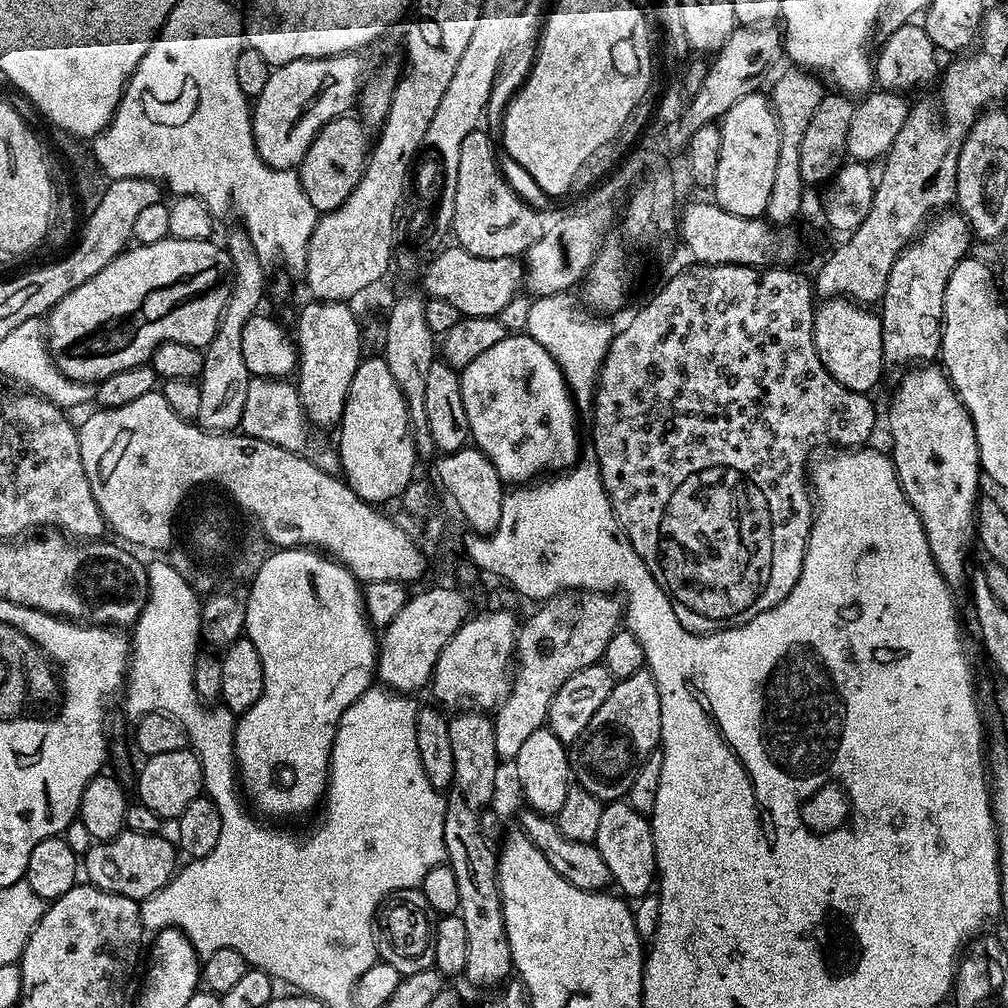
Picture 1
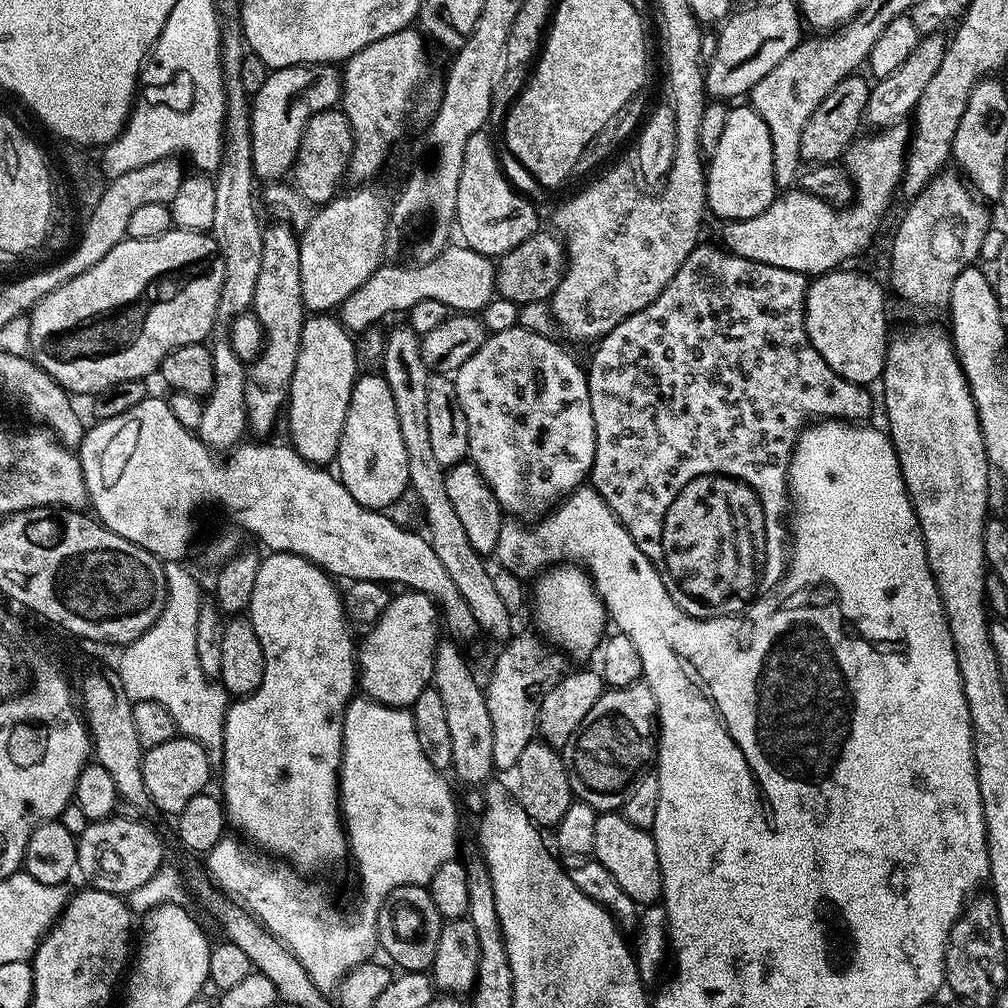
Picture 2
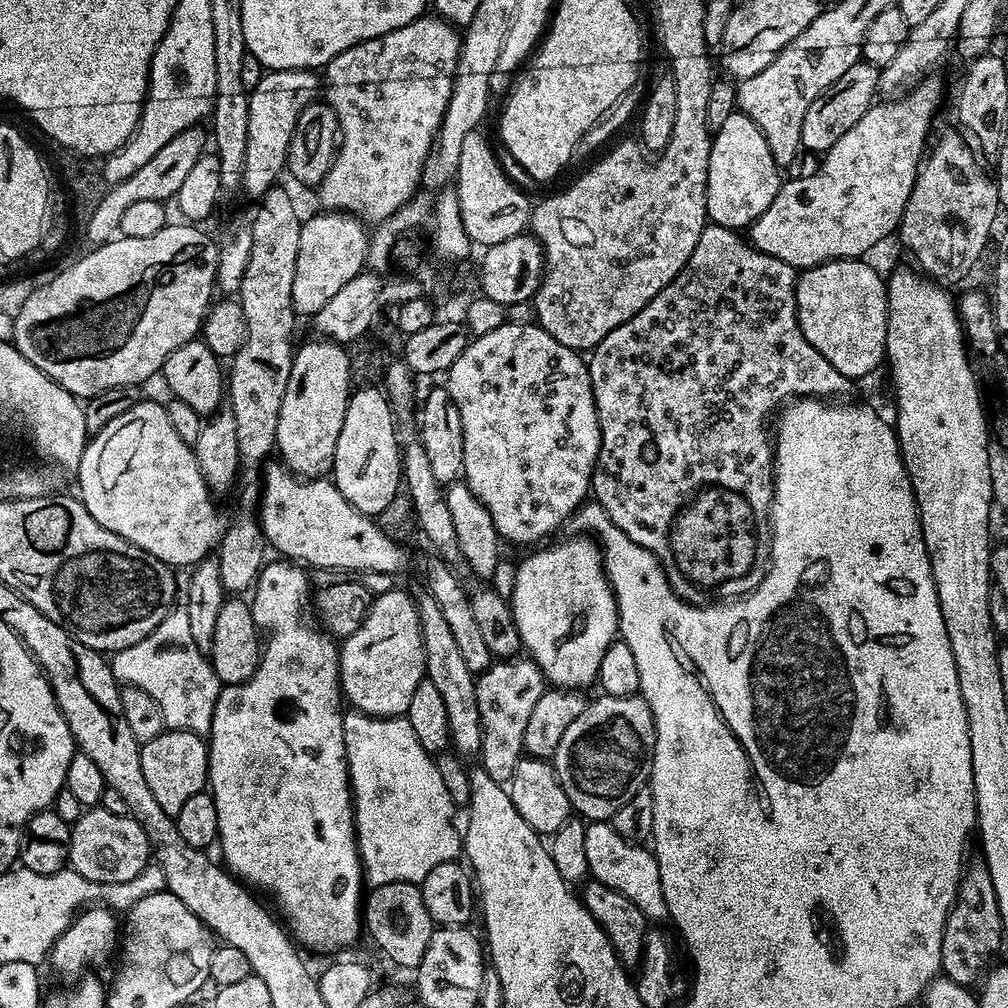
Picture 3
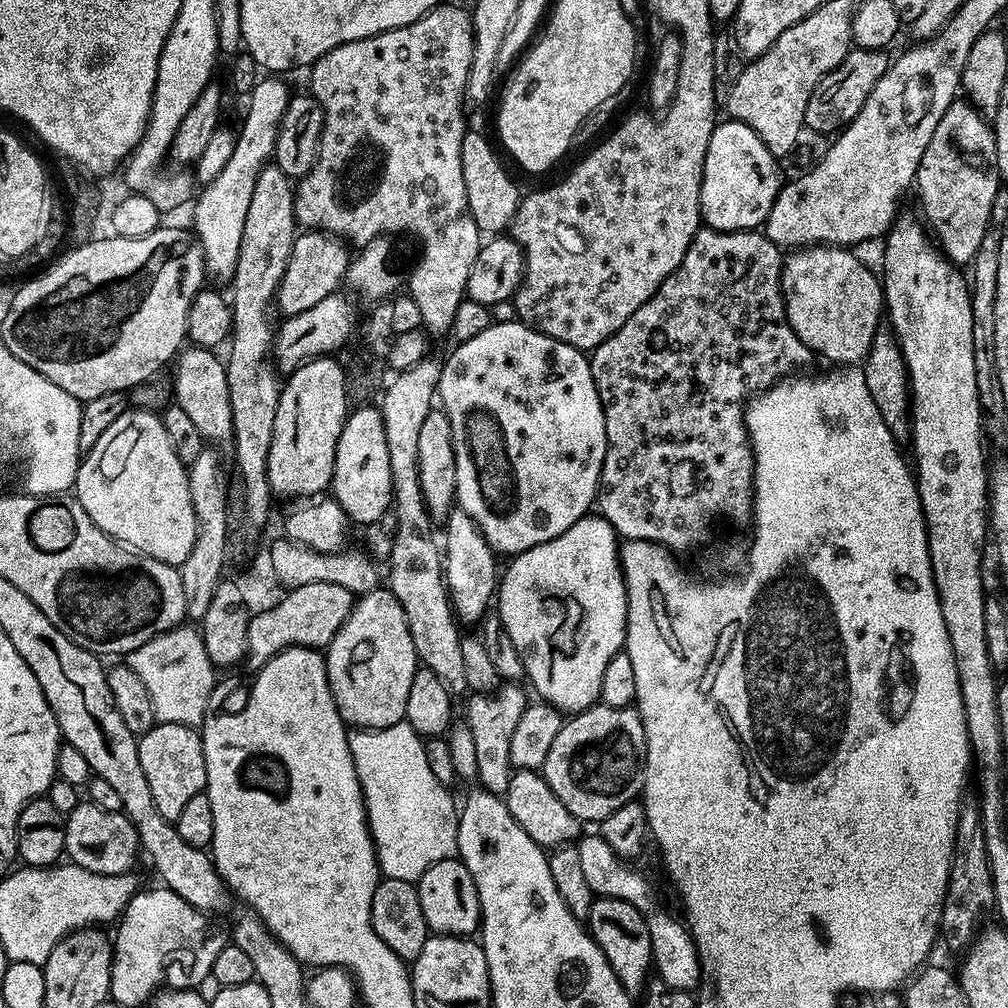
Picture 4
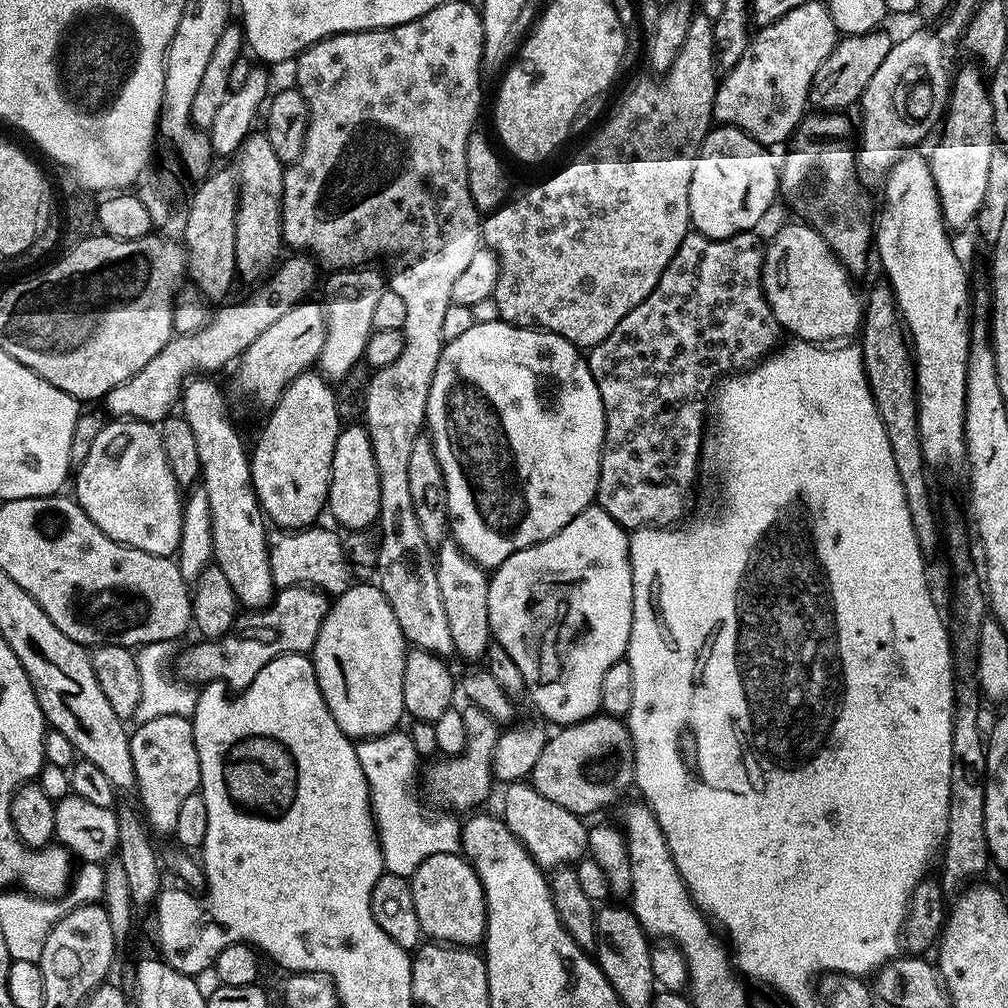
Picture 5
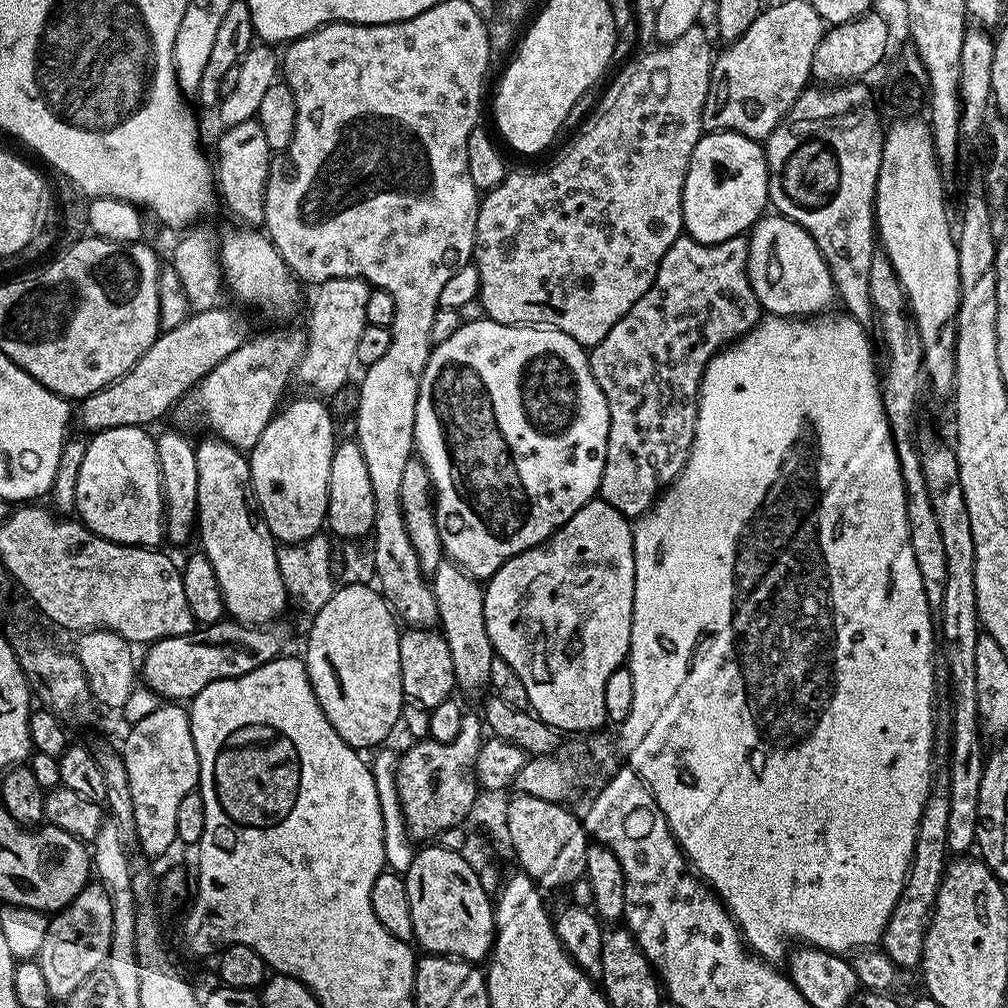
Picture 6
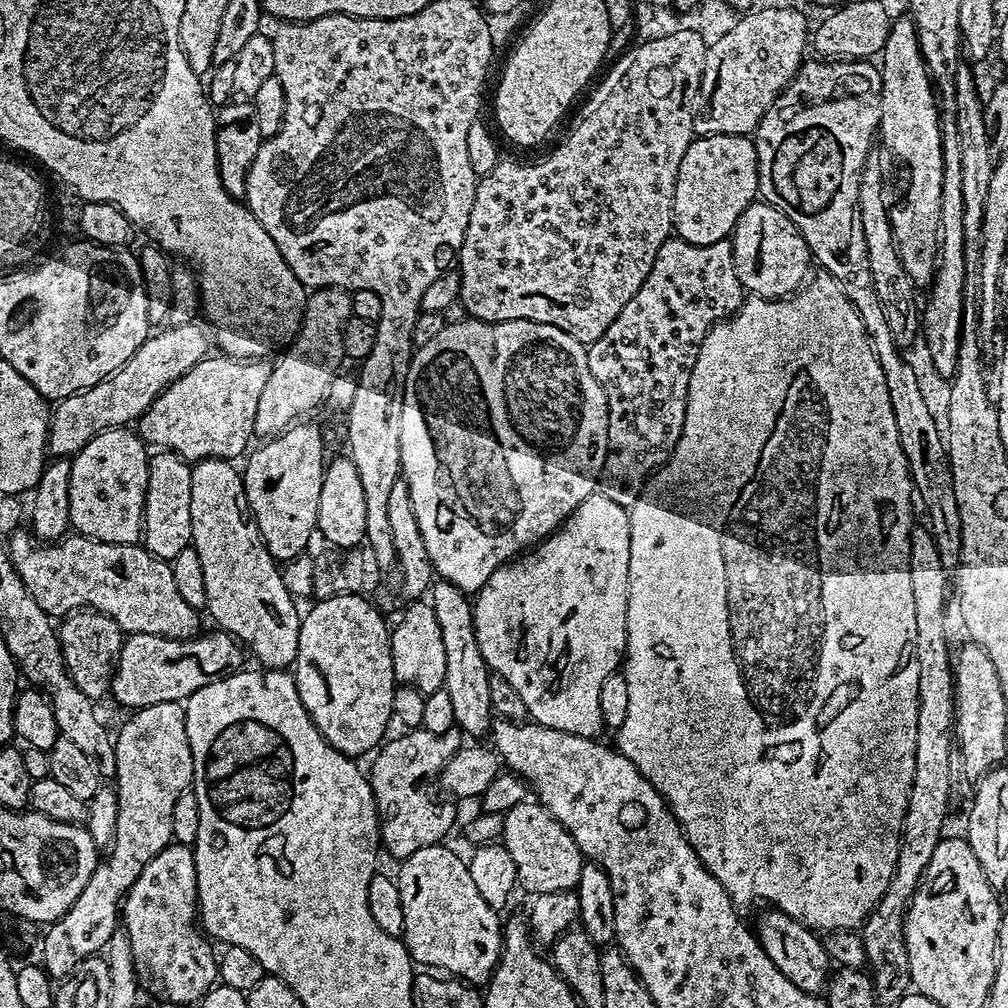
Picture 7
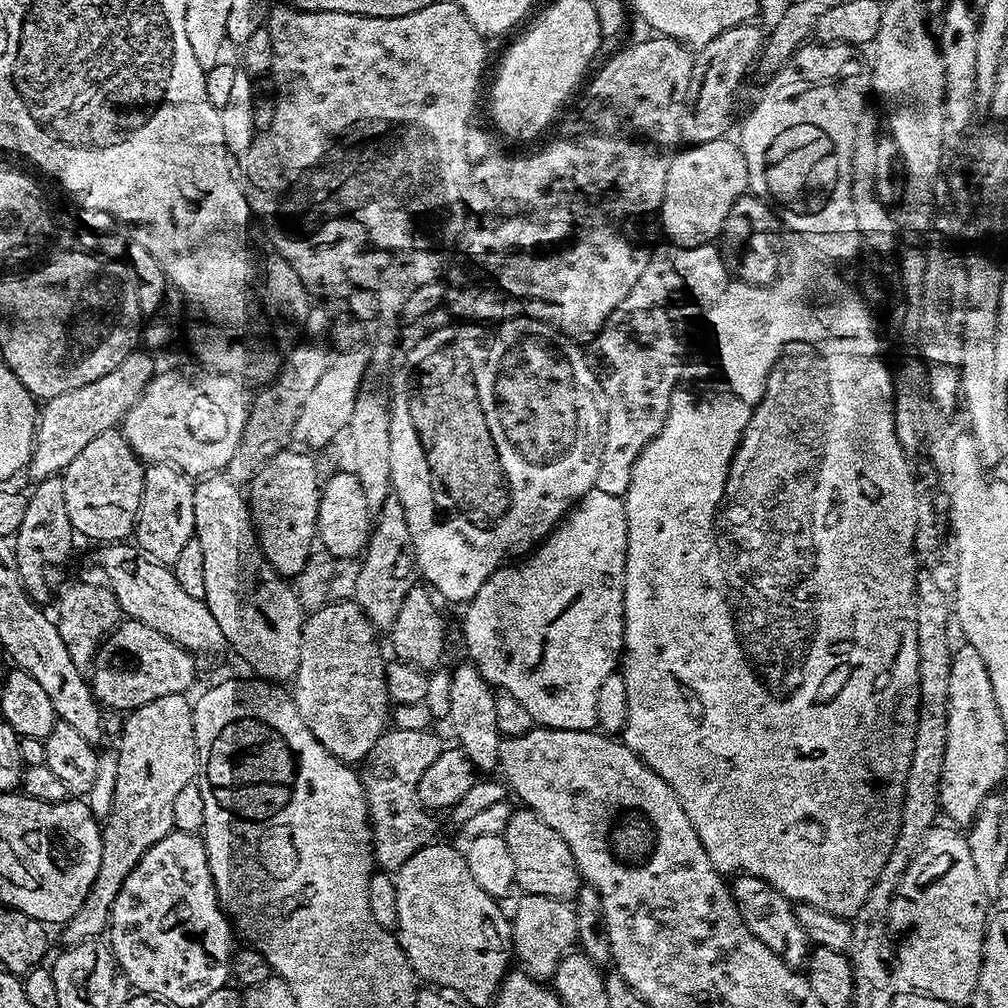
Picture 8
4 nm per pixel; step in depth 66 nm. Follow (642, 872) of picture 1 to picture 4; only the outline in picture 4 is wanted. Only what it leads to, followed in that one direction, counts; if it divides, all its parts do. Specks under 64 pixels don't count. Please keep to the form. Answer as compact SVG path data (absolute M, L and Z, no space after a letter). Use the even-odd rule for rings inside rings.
M598 834L581 835L576 849L578 859L582 861L586 883L590 885L593 897L622 898L622 902L630 902L630 906L638 906L638 910L646 918L646 926L650 930L650 942L652 943L652 966L658 979L666 982L666 986L673 993L695 993L700 980L702 984L702 969L700 955L696 953L696 944L692 941L692 933L679 919L676 921L660 905L660 900L656 897L651 882L638 869L632 868L636 866L621 860L617 852Z

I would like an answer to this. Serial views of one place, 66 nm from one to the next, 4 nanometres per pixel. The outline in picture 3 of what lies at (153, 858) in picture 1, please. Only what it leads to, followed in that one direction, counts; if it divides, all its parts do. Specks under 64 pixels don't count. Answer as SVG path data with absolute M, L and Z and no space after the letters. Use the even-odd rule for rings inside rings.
M92 806L81 812L84 813L72 824L68 851L68 862L72 871L99 884L130 882L130 878L138 878L146 871L153 851L148 844L146 830L142 830L134 817L112 814L101 806Z

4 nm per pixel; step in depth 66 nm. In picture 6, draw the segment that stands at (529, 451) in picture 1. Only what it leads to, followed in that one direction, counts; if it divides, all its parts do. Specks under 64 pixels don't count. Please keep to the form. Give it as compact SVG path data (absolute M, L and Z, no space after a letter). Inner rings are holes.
M487 318L469 324L461 323L450 338L435 345L428 355L424 373L420 376L418 402L414 410L414 452L428 468L432 479L436 525L444 555L469 576L481 582L487 581L510 558L545 543L586 501L599 493L602 470L606 466L610 410L588 364L588 357L584 345L574 342L570 334L562 334L562 330L530 324L499 324Z

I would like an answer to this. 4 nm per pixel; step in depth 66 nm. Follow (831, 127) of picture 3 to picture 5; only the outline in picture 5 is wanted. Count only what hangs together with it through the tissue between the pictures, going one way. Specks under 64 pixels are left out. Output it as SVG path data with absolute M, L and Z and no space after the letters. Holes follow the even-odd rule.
M884 30L858 34L857 36L844 36L837 39L834 50L822 66L818 66L818 74L814 74L812 79L812 89L808 92L809 105L824 114L840 114L857 103L860 95L866 90L870 78L874 78L878 66L882 66L882 61L886 54L890 54L893 37L888 37Z

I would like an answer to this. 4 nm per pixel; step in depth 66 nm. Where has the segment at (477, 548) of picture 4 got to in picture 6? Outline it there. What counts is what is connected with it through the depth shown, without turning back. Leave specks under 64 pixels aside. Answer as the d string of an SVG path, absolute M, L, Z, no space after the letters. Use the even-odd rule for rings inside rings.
M441 562L438 570L430 577L434 602L438 606L438 628L446 638L446 646L450 646L450 659L454 661L454 678L456 687L462 693L480 692L490 685L490 662L494 658L492 643L486 634L486 618L484 614L484 588L481 581L469 576L463 568L451 562Z

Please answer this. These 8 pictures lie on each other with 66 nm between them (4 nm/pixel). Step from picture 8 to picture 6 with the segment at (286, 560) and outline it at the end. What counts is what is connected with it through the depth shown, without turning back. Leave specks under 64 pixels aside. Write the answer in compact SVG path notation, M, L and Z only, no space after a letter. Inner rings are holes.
M323 399L292 400L281 407L250 449L255 507L281 545L298 544L317 535L328 515L330 462L338 443L332 416ZM324 403L324 404L323 404ZM321 527L321 528L320 528Z

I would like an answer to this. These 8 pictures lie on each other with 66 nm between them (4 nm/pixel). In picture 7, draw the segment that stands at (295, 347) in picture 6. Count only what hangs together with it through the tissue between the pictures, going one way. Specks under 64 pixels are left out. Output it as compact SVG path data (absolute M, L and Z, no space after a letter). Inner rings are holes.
M223 354L209 355L198 362L198 366L186 370L182 378L166 386L166 390L162 390L162 394L158 394L158 398L154 398L152 405L140 415L140 439L153 449L176 452L189 462L235 461L236 456L243 457L249 451L248 443L254 440L258 398L266 387L272 367L264 358L246 361Z

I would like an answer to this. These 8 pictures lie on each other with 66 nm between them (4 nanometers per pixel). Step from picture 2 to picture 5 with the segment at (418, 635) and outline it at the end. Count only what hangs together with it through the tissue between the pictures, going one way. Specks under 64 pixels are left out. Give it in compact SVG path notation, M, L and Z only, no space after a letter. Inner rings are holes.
M353 583L331 601L310 659L334 722L353 741L397 731L396 723L405 719L404 671L409 651L402 626L398 626L386 594L375 583Z

